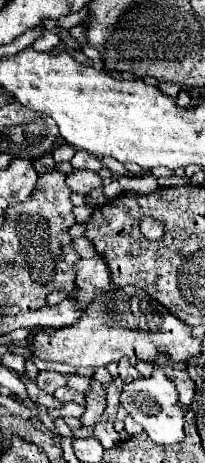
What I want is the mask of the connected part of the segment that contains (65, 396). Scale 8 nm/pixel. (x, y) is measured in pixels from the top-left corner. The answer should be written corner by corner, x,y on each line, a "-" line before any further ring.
61,387
61,389
57,389
53,395
55,395
55,399
59,399
59,401
63,403
76,402
80,405
87,406
85,397
83,397
81,393
69,389
69,387

